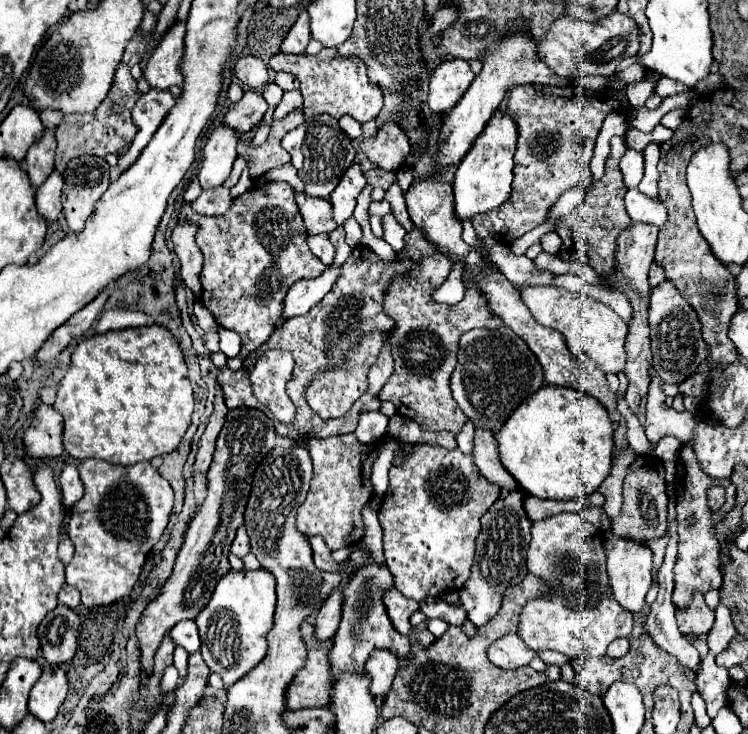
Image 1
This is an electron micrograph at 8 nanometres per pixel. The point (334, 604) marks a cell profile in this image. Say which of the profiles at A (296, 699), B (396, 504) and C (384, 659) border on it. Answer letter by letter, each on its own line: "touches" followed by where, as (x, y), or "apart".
A: touches (317, 638)
B: apart
C: apart

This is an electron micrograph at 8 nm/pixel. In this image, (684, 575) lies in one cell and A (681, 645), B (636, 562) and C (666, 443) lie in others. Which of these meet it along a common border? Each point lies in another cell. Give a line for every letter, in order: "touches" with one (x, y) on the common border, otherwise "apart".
A: touches (676, 552)
B: apart
C: touches (679, 452)

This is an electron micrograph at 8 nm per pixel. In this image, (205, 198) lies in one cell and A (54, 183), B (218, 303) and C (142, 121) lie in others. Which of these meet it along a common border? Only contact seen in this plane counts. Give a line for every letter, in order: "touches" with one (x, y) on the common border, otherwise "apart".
A: apart
B: touches (208, 215)
C: apart

